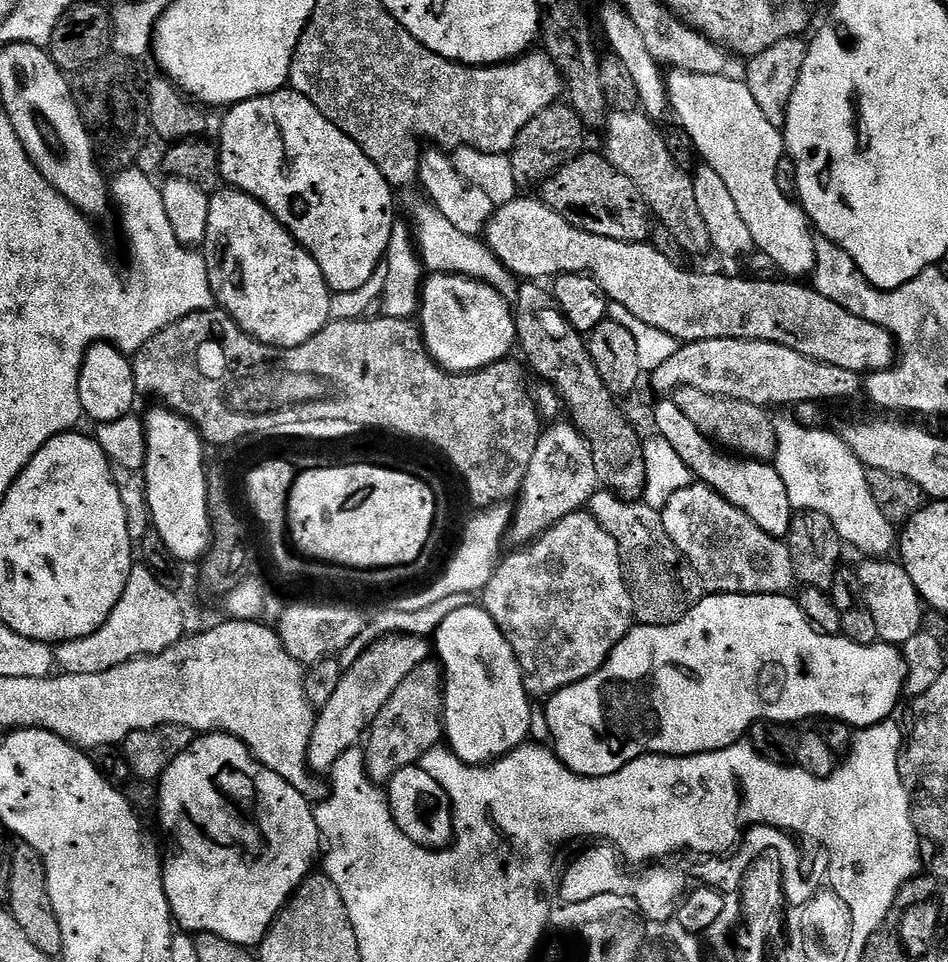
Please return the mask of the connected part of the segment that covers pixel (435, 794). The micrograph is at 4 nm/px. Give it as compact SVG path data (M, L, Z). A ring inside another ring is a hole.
M413 766L398 770L398 774L394 774L394 778L386 785L386 795L390 814L394 822L398 822L398 830L402 830L402 834L406 834L410 842L414 842L420 848L433 850L446 848L452 843L452 803L446 790L442 790L442 786L438 786L438 782L430 778L424 767Z

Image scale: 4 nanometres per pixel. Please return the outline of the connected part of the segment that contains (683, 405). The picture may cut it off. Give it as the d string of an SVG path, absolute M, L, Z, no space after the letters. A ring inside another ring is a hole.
M694 386L679 388L671 393L670 399L690 418L690 423L708 440L721 449L749 460L760 460L764 463L773 461L777 454L776 423L771 413L762 407L754 406L741 399L722 398L708 395Z

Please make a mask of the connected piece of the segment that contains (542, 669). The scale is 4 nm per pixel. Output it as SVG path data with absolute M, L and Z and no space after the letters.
M581 510L570 514L562 523L555 524L549 532L544 533L539 540L534 540L531 544L512 551L516 552L510 553L509 556L507 553L501 559L490 578L490 582L484 588L482 607L490 614L490 618L494 618L498 630L502 630L502 634L506 638L506 642L510 642L520 663L520 669L524 672L524 685L528 695L533 698L539 698L539 696L547 698L574 682L582 682L582 678L594 674L594 670L598 670L608 661L608 656L614 650L614 646L618 646L618 642L622 642L622 638L626 638L626 634L634 626L636 620L634 602L624 577L624 563L620 557L618 542L614 542L614 538L610 538L610 534L606 534L604 527L592 517L591 511Z

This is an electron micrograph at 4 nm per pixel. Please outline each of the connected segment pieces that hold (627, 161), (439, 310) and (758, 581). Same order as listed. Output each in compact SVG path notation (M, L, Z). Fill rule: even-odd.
M613 111L606 121L603 156L643 194L644 201L655 219L678 242L681 253L700 256L713 251L710 233L706 231L706 221L698 214L698 201L694 198L694 182L691 175L683 172L670 158L666 142L657 125L643 111ZM608 132L608 133L607 133Z
M438 272L429 275L422 285L420 294L420 310L418 313L420 335L424 337L424 345L429 354L440 367L448 372L476 372L500 360L509 359L511 348L517 347L516 317L513 305L494 286L484 284L474 278L455 276L449 272Z
M693 482L666 502L660 512L670 534L670 542L694 566L705 589L726 596L779 596L797 583L794 562L787 543L781 537L766 534L758 522L750 522L738 506L730 506L715 490Z

